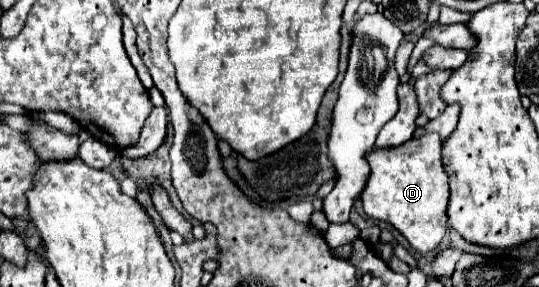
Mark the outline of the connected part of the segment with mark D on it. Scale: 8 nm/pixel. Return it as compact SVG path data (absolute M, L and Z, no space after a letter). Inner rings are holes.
M425 134L411 138L409 142L393 148L373 148L367 152L371 176L361 190L363 210L369 218L389 222L395 226L409 244L427 254L439 246L447 228L447 204L449 204L449 176L445 172L441 144L445 140L437 134Z

